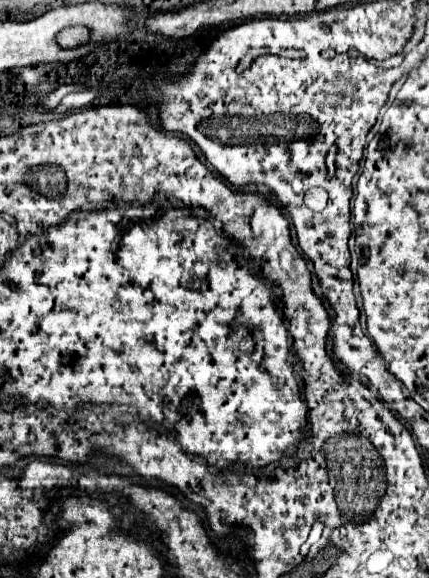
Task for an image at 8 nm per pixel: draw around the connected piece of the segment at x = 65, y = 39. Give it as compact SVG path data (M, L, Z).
M67 27L55 35L55 43L59 43L63 49L75 49L81 45L87 45L91 41L91 29L85 27Z

